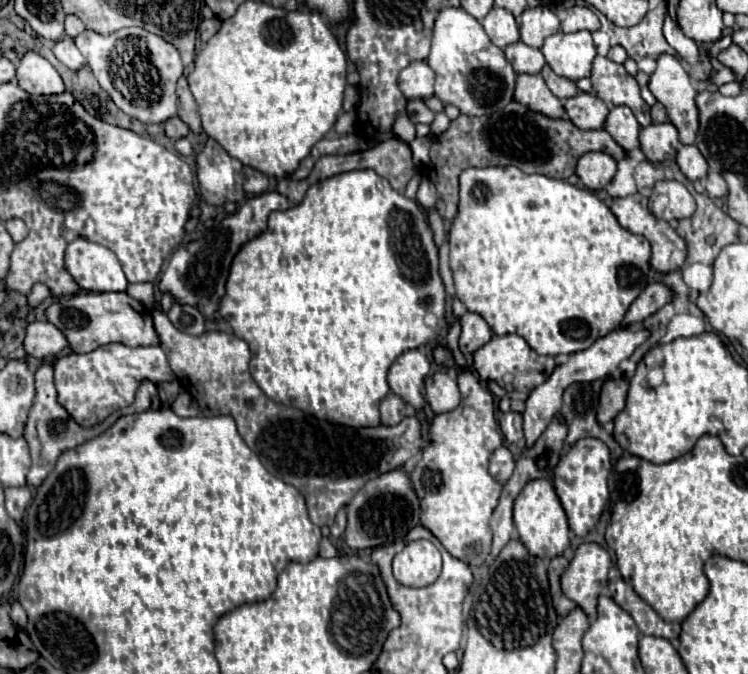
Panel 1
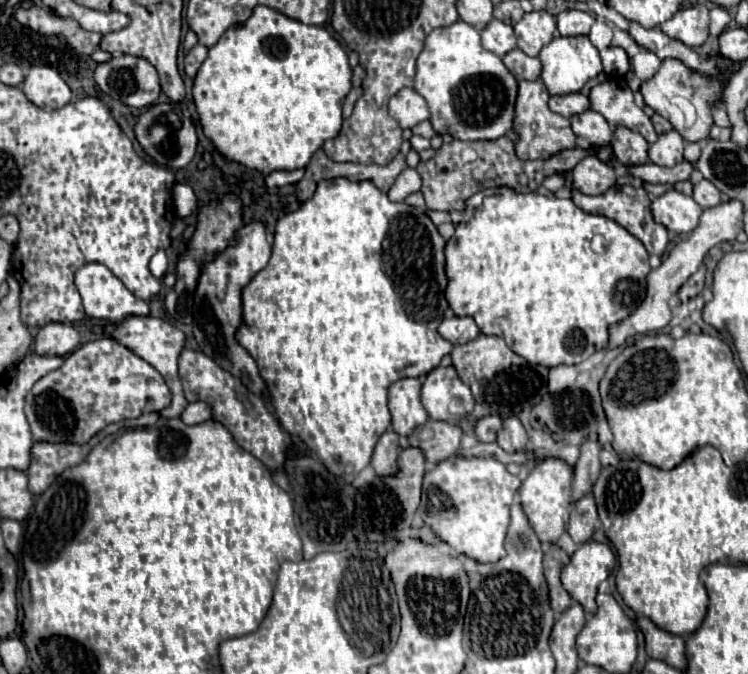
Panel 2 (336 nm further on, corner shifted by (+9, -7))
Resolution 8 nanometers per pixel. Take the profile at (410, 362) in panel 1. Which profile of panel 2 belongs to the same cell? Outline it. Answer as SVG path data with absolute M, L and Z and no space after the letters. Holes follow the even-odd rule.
M400 379L390 387L390 413L392 429L408 437L418 425L428 421L428 413L420 401L420 379Z

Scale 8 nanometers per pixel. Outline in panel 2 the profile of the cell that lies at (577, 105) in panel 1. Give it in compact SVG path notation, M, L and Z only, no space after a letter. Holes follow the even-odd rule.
M592 109L574 115L570 121L576 137L582 137L588 145L608 145L612 141L614 131L606 123L606 119Z

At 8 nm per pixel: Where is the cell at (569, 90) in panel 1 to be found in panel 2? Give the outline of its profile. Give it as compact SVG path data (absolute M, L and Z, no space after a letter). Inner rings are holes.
M570 93L570 95L558 95L550 97L550 109L562 117L572 117L578 113L584 113L590 109L588 97L582 93Z

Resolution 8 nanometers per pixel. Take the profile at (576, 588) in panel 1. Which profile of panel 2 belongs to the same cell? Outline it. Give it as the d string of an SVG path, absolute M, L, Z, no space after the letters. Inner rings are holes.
M588 541L578 547L562 571L564 589L576 599L586 613L596 611L596 591L608 579L616 565L616 555L606 543Z

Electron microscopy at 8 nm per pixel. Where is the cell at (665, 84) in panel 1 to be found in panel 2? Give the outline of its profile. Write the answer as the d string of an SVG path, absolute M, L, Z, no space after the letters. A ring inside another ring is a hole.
M714 53L714 59L718 63L720 75L718 77L706 77L694 69L688 69L684 63L678 59L664 59L660 71L642 83L640 93L644 95L644 101L648 107L652 107L656 113L666 117L674 129L686 139L686 141L704 141L708 139L710 127L714 125L712 121L712 107L722 103L722 93L728 85L728 79L732 77L730 65L732 61L720 53Z

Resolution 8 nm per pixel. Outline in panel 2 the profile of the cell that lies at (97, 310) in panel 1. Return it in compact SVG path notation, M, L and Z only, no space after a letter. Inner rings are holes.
M128 317L118 325L112 327L104 327L104 331L114 337L118 343L122 343L124 347L128 347L130 351L134 351L138 357L142 357L144 361L148 361L154 369L158 369L158 373L164 377L164 381L168 383L170 391L172 391L172 403L170 407L166 407L160 415L162 417L180 417L180 413L186 409L188 401L182 393L182 383L178 377L178 357L184 349L186 343L186 335L184 331L176 329L174 325L170 325L164 319L154 319L154 317Z

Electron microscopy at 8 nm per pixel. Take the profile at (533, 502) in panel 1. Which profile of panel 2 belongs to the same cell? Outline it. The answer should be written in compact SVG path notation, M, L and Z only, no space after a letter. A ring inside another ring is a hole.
M548 457L542 463L538 463L538 467L528 475L528 479L520 487L520 503L524 505L526 517L542 543L556 543L558 537L564 533L564 525L570 515L568 507L572 503L572 477L572 465L568 465L562 459Z

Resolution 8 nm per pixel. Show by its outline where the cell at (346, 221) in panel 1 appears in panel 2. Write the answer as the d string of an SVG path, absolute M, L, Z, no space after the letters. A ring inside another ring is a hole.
M344 177L328 179L318 183L314 197L304 201L298 211L292 211L282 219L278 219L276 235L274 235L274 253L268 265L242 291L244 321L238 329L238 343L258 363L260 375L264 377L270 391L270 405L274 407L274 413L282 429L286 429L290 435L298 435L310 453L314 453L334 475L340 475L348 483L352 483L358 477L358 473L370 463L376 441L384 431L390 429L388 387L400 379L400 371L424 359L428 361L432 359L432 369L434 369L438 367L438 361L452 351L452 345L444 341L436 331L448 311L448 303L444 297L444 289L448 285L448 277L444 271L444 245L446 241L442 239L436 225L422 209L410 207L406 203L390 201L380 189L374 187L374 183L368 181L352 183Z

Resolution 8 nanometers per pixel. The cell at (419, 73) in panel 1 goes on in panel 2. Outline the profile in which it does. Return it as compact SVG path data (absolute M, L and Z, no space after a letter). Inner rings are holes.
M404 87L400 89L388 103L388 113L400 123L400 127L414 127L420 121L428 119L428 105L422 95L418 95L414 89Z

